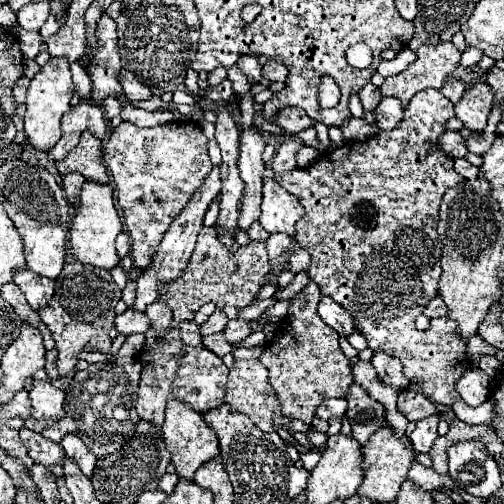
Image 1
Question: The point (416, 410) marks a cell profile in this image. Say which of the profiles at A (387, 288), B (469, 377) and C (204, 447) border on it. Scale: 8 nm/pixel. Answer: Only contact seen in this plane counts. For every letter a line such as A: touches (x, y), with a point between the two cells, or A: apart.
A: touches (427, 397)
B: apart
C: apart

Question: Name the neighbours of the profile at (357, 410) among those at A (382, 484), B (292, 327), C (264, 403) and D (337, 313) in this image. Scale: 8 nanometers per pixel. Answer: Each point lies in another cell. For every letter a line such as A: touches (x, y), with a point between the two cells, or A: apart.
A: touches (372, 434)
B: touches (348, 390)
C: apart
D: apart

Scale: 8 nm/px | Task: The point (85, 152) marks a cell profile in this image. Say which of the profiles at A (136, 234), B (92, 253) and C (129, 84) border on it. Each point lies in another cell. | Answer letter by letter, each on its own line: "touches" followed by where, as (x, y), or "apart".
A: touches (106, 167)
B: touches (98, 182)
C: apart

